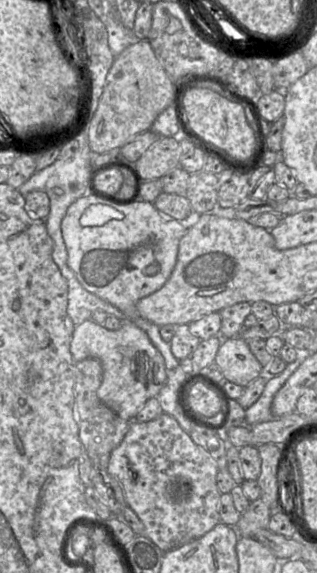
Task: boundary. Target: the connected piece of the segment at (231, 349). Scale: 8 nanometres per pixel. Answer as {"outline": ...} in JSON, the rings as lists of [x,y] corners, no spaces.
{"outline":[[[241,336],[223,339],[214,363],[220,369],[224,380],[247,387],[263,376],[263,367],[251,352],[248,342]]]}

